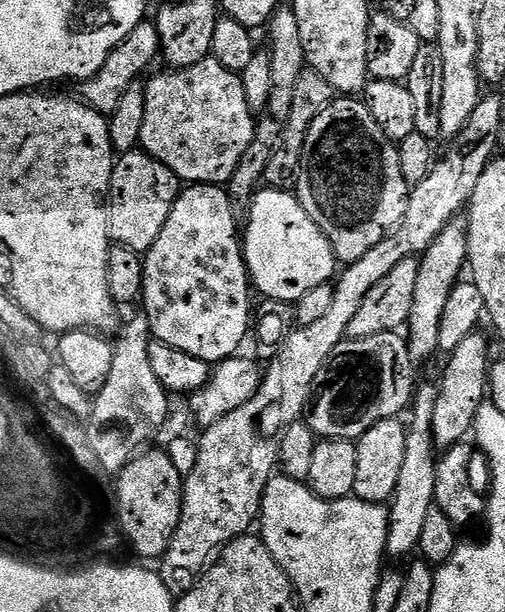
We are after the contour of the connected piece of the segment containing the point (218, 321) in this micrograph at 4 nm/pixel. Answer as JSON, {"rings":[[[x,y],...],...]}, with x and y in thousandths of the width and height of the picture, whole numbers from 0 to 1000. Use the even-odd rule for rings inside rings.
{"rings":[[[374,301],[358,307],[356,320],[337,345],[337,358],[329,358],[329,371],[321,371],[321,384],[313,384],[313,391],[305,391],[305,404],[283,415],[281,508],[293,516],[303,552],[337,567],[352,567],[352,574],[368,574],[368,580],[392,580],[392,587],[414,593],[444,592],[469,582],[483,556],[489,551],[493,556],[503,531],[501,480],[471,368],[467,374],[467,355],[471,348],[459,340],[450,307]]]}

